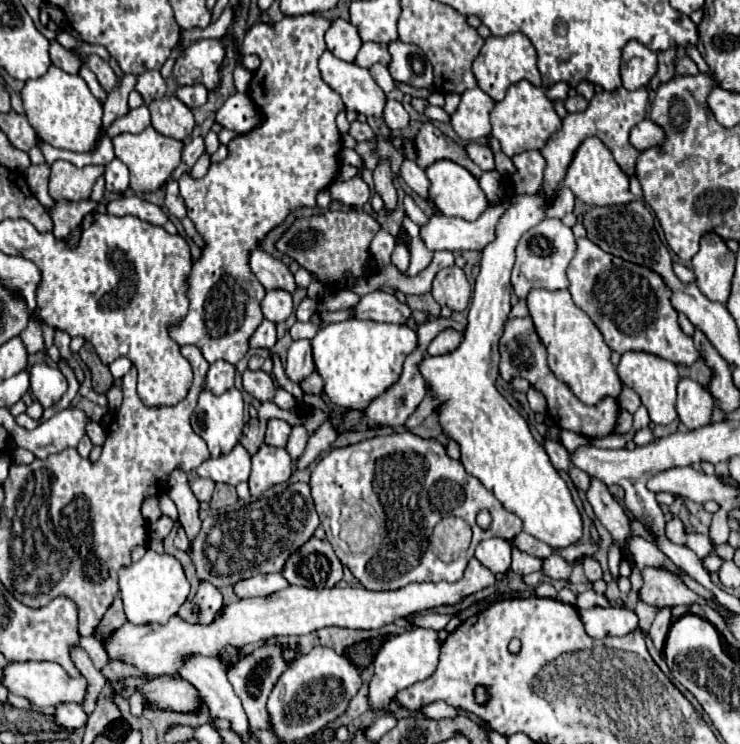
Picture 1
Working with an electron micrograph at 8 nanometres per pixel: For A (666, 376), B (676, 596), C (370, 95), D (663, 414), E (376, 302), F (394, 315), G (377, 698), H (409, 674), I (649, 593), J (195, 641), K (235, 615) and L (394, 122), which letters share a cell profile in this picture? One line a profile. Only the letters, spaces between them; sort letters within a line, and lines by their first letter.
A D
B I
C
E F
G H
J K
L

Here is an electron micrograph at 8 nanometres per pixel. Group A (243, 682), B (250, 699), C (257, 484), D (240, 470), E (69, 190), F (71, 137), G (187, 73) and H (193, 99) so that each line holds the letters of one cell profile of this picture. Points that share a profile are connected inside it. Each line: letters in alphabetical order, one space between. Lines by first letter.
A B
C
D
E
F
G
H

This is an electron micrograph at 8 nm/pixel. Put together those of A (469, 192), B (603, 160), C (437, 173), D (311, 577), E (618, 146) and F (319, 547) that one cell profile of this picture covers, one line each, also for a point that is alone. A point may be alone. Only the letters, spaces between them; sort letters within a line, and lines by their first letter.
A C
B
D F
E

